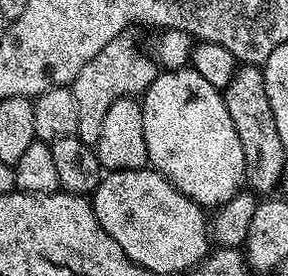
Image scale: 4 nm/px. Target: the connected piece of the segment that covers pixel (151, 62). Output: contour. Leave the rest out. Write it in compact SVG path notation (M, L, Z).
M119 38L108 42L92 62L87 62L84 70L76 74L72 85L76 94L76 134L91 146L97 145L100 138L100 125L108 115L108 106L125 96L141 97L152 86L152 82L160 71L155 57L148 54L145 56L140 49L130 49L126 38Z

